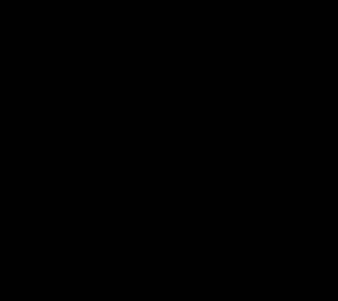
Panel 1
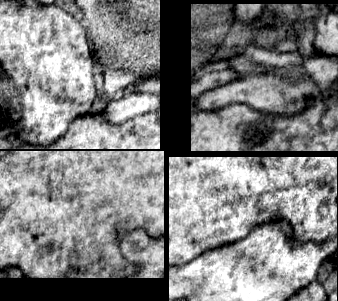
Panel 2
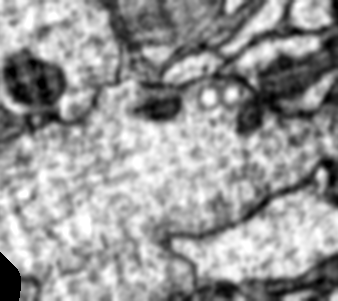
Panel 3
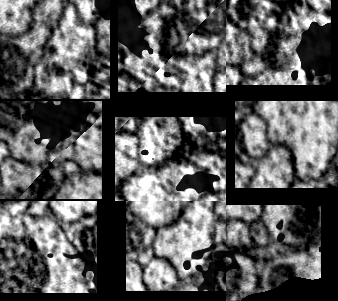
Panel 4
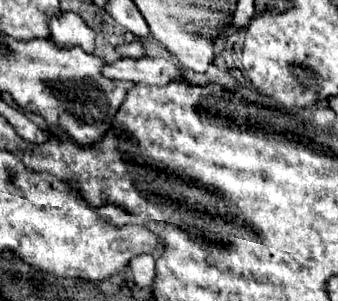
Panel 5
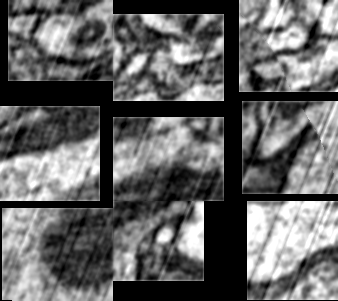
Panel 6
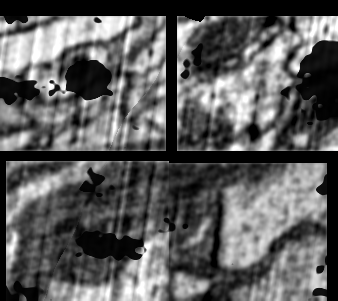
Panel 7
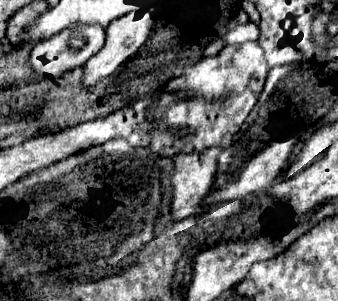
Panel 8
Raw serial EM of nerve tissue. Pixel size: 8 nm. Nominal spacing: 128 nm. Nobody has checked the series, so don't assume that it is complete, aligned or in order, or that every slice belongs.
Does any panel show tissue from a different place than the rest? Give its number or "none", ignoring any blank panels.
4

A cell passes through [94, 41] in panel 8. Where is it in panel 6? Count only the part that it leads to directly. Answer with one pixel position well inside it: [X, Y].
[103, 28]

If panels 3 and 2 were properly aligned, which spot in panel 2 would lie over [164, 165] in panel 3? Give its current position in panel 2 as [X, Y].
[139, 162]

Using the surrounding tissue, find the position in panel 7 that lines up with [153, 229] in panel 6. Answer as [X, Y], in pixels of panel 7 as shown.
[171, 242]

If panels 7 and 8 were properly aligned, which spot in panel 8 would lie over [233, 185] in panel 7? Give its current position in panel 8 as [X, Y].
[221, 195]

